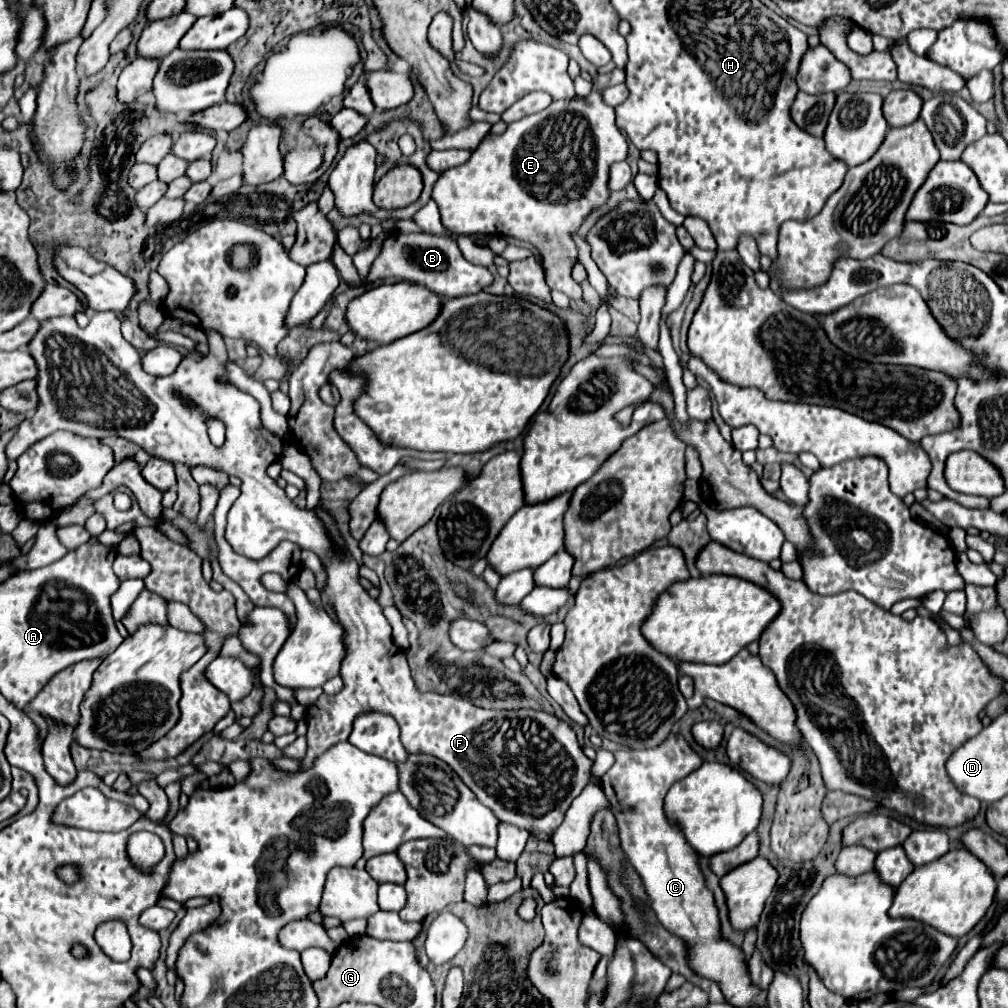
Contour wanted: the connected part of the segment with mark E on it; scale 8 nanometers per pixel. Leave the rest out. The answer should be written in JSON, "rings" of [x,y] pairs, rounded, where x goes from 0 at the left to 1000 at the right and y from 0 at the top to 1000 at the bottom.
{"rings":[[[615,67],[593,74],[585,96],[550,100],[544,108],[506,122],[498,134],[486,132],[480,136],[460,164],[440,170],[431,184],[429,197],[435,201],[438,223],[454,233],[502,233],[528,241],[538,255],[544,285],[562,291],[565,297],[577,297],[577,285],[567,277],[567,265],[573,259],[569,233],[581,215],[603,199],[605,166],[611,160],[619,160],[623,154],[623,140],[611,126],[609,108],[597,100],[595,88],[619,82],[620,77],[620,69]]]}

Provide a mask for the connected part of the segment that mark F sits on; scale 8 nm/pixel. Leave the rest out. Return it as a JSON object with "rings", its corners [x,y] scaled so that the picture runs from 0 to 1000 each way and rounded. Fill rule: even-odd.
{"rings":[[[317,499],[312,503],[312,509],[323,519],[331,547],[331,553],[319,557],[323,566],[319,598],[327,600],[341,620],[345,648],[339,656],[341,684],[329,691],[317,689],[304,705],[306,747],[296,765],[306,765],[308,757],[312,757],[323,743],[337,735],[345,735],[349,715],[355,707],[387,707],[397,719],[397,735],[405,747],[423,747],[442,755],[470,785],[474,795],[486,801],[496,814],[524,822],[540,832],[548,830],[558,816],[560,805],[585,775],[587,755],[577,747],[569,723],[542,705],[478,703],[456,691],[431,686],[417,688],[407,670],[403,650],[393,646],[389,622],[381,612],[377,598],[369,594],[355,576],[357,561],[347,553],[331,513],[323,509]],[[484,735],[490,739],[480,741]],[[480,745],[484,745],[484,751]]]}

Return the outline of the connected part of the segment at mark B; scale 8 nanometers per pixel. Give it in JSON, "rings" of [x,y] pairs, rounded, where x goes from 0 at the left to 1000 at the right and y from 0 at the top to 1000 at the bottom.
{"rings":[[[389,229],[387,235],[381,239],[377,253],[367,265],[365,279],[383,277],[383,275],[423,283],[440,295],[458,295],[458,293],[476,291],[490,277],[490,273],[482,265],[462,259],[454,243],[444,235],[433,235],[433,233],[423,233],[423,231],[397,233],[393,229]]]}

